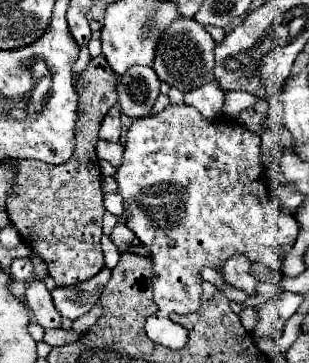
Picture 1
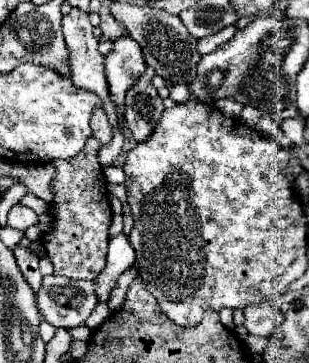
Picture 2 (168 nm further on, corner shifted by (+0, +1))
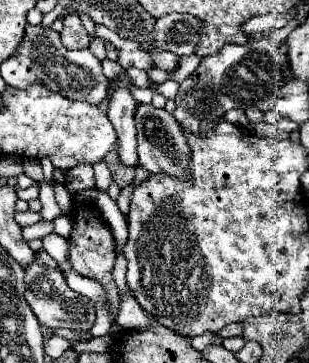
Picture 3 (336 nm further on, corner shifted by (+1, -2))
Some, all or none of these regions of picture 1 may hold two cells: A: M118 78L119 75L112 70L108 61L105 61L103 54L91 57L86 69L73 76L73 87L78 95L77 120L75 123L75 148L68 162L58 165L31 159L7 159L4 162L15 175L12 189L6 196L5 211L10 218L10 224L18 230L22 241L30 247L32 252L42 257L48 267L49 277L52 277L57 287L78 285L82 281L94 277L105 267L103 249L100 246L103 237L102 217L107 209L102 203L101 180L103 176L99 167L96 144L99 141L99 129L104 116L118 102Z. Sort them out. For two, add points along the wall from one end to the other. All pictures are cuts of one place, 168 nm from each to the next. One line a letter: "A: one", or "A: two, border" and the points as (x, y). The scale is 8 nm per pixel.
A: one

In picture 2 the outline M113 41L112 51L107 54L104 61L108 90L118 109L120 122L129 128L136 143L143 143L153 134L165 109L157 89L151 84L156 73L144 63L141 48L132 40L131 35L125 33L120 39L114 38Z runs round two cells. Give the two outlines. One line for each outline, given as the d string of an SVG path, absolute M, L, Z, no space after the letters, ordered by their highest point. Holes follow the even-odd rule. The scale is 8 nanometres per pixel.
M125 33L120 39L114 38L113 48L105 57L105 75L111 99L118 109L121 123L125 123L125 99L129 89L146 71L142 51L131 35Z
M147 67L125 99L125 126L129 128L136 143L143 143L153 134L164 113L163 100L151 84L156 75Z

